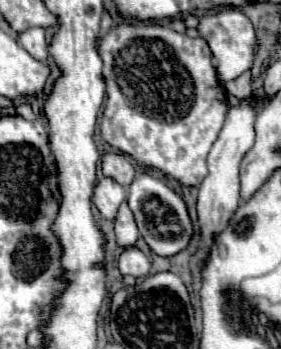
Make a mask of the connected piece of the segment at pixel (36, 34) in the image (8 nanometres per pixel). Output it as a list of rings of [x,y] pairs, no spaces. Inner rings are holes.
[[[28,29],[26,33],[20,33],[18,43],[34,59],[40,59],[40,61],[48,59],[48,41],[46,41],[46,31],[44,29]]]

